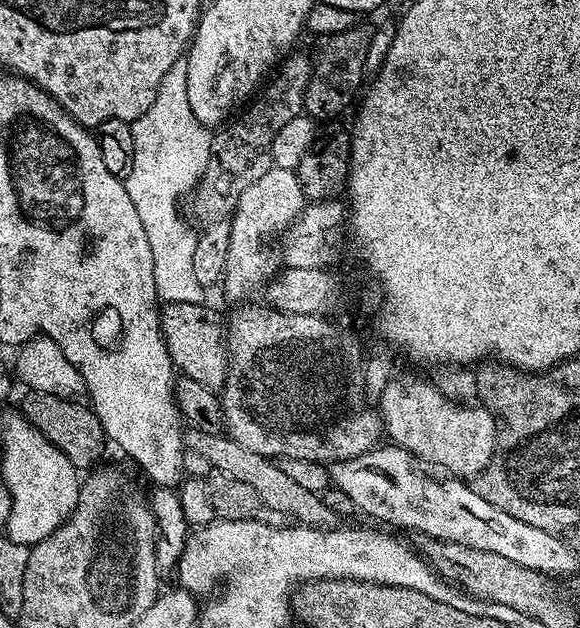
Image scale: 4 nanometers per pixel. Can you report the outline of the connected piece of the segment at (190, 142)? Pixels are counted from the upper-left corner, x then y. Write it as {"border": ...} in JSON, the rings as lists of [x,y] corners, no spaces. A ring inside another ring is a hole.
{"border":[[[183,62],[169,69],[153,106],[131,124],[133,166],[125,177],[127,193],[133,198],[133,206],[137,206],[137,218],[141,218],[145,238],[149,238],[149,250],[153,250],[154,291],[159,292],[160,301],[168,304],[203,304],[205,300],[199,276],[195,273],[199,240],[179,213],[179,199],[194,189],[206,170],[213,137],[210,131],[207,133],[207,128],[189,106],[187,66]]]}

